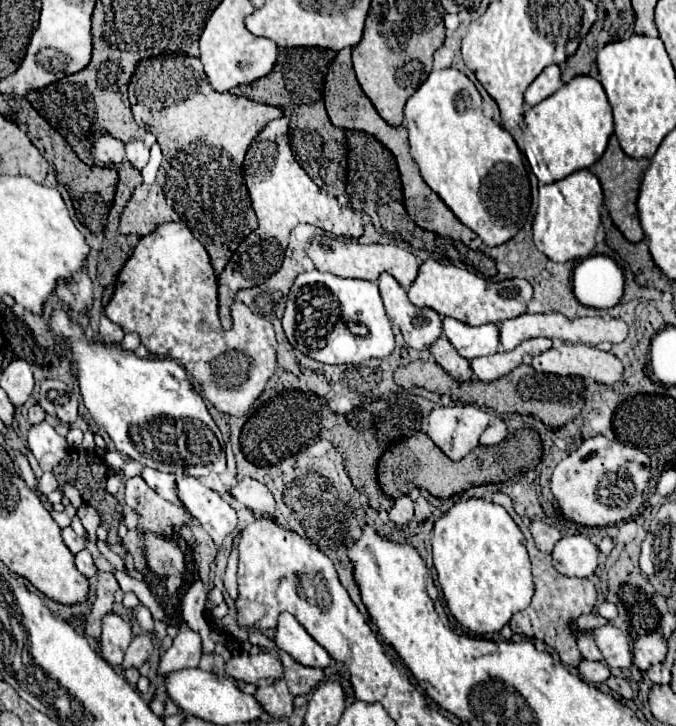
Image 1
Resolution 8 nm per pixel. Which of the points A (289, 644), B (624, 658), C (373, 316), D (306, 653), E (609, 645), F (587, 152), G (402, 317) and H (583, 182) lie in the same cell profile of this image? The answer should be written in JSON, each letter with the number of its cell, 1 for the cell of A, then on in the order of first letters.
{"A":1,"B":2,"C":3,"D":1,"E":2,"F":4,"G":5,"H":6}

